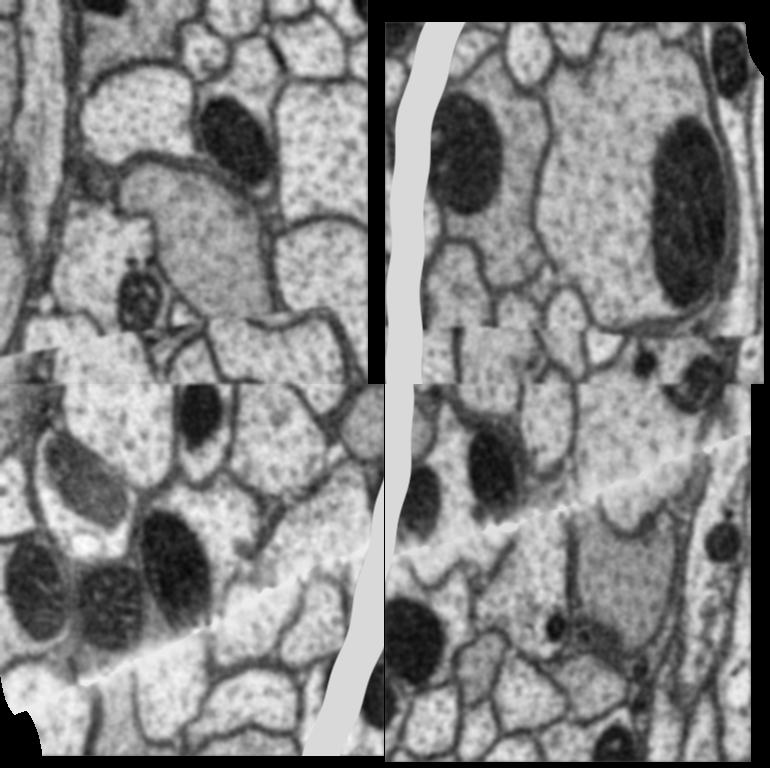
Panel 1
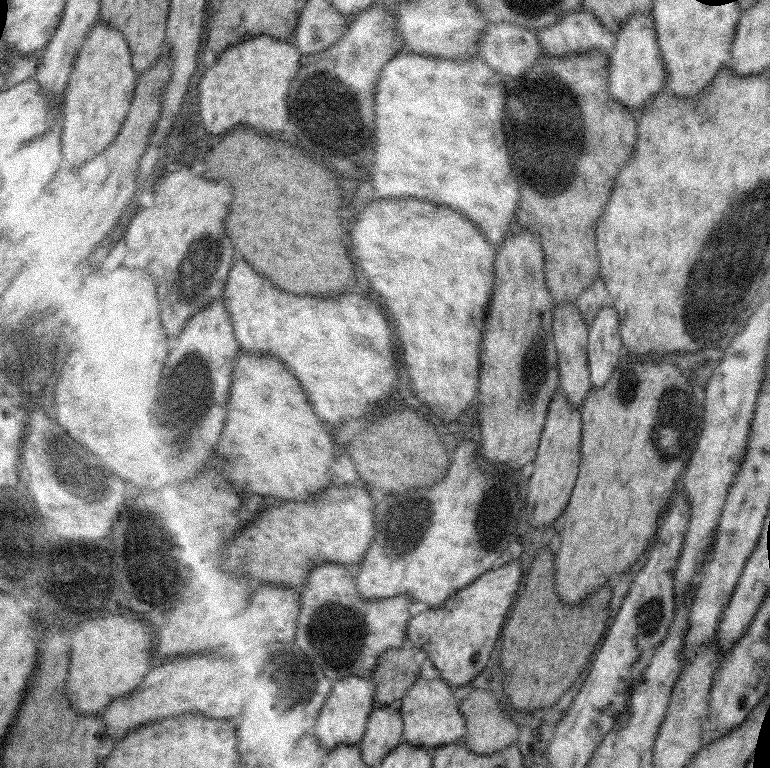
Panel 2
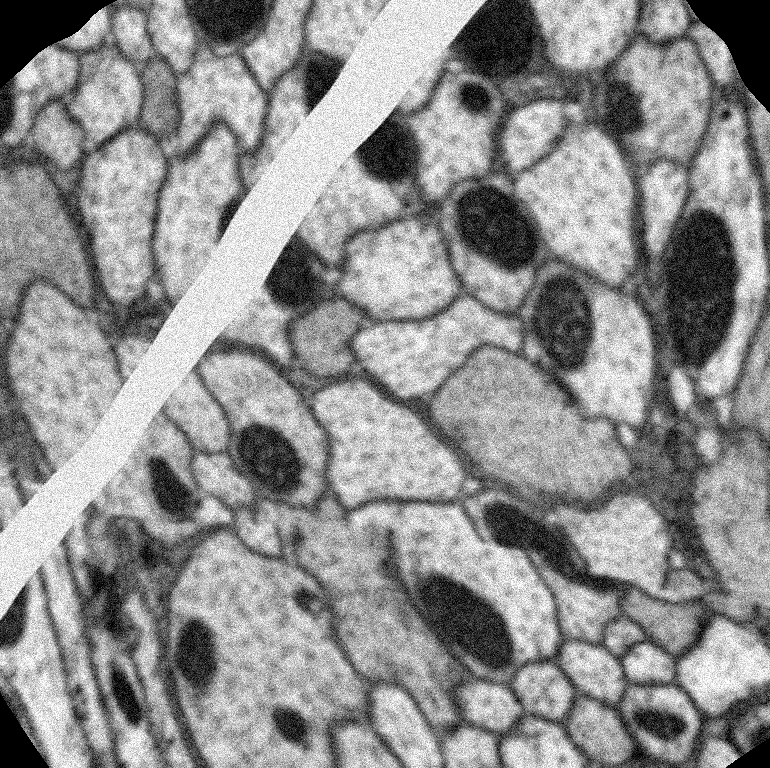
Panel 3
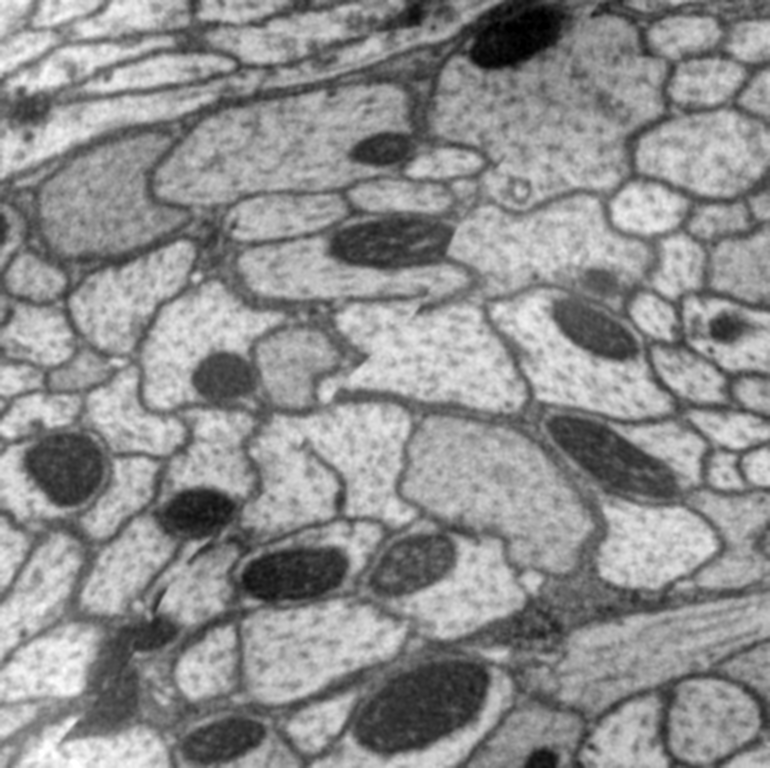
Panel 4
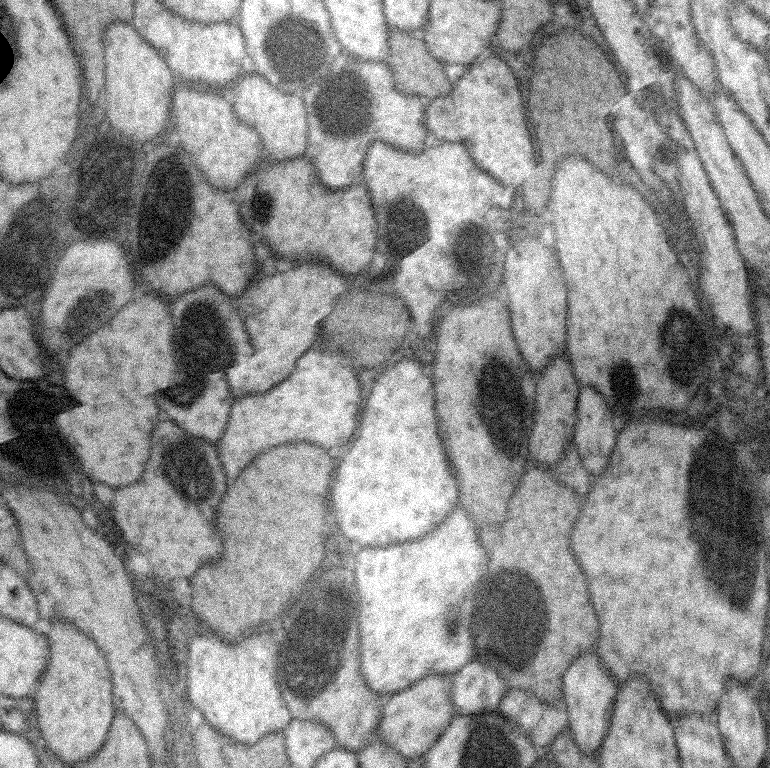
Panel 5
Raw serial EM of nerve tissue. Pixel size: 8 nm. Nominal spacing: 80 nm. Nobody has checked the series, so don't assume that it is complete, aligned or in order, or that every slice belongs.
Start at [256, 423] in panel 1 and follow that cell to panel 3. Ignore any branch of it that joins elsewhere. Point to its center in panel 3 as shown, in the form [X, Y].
[397, 266]

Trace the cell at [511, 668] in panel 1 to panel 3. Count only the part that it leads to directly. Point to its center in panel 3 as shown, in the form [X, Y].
[109, 93]

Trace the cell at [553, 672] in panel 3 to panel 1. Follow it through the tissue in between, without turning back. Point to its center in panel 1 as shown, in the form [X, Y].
[312, 49]

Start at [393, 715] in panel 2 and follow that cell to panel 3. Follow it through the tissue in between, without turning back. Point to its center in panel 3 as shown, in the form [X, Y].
[128, 29]

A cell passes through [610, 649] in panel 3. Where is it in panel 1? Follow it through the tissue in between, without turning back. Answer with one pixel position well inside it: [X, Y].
[205, 55]

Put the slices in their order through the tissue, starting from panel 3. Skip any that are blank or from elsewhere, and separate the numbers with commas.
3, 4, 5, 2, 1

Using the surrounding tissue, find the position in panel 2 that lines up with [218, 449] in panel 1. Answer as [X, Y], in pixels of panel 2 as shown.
[202, 432]

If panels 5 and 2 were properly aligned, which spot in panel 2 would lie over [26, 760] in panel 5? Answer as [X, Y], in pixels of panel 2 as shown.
[57, 12]

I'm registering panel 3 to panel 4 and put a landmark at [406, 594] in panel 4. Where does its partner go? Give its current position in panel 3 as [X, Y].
[590, 313]

